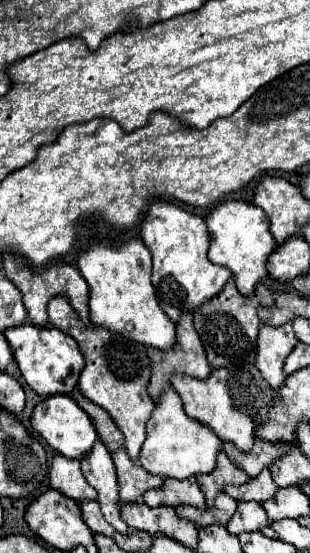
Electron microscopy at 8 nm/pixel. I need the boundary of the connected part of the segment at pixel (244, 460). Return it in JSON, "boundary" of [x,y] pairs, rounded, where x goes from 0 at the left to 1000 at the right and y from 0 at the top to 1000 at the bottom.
{"boundary":[[[826,794],[819,812],[806,819],[768,816],[748,801],[723,801],[716,808],[723,808],[723,819],[735,823],[735,830],[761,844],[794,852],[800,863],[826,863],[826,859],[839,859],[845,848],[871,848],[890,830],[916,826],[942,812],[942,805],[929,805],[929,801],[865,801],[845,794]]]}

